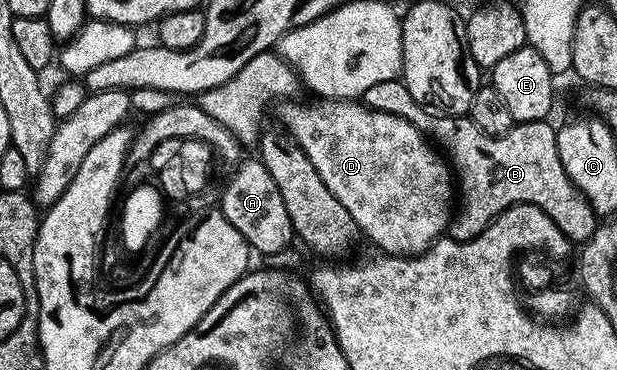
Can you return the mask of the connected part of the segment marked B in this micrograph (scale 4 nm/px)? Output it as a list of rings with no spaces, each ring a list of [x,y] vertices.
[[[399,78],[373,84],[373,88],[363,93],[361,102],[374,110],[404,118],[428,139],[447,149],[445,154],[453,167],[458,189],[463,189],[463,210],[454,211],[449,225],[450,237],[458,242],[473,240],[485,232],[487,225],[498,218],[501,211],[519,202],[541,208],[541,212],[545,212],[545,216],[549,216],[549,220],[553,220],[553,224],[565,232],[572,244],[589,241],[601,225],[600,215],[588,204],[586,196],[577,189],[573,180],[569,180],[561,164],[556,127],[550,126],[550,121],[520,122],[509,133],[495,138],[477,128],[466,117],[432,112],[410,95],[409,89]]]

